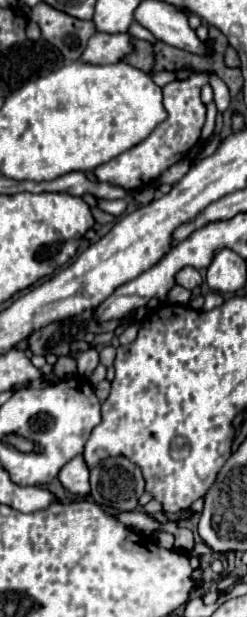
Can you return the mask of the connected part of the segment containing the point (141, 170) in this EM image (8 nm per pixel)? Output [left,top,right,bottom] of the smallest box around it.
[94,73,208,189]

